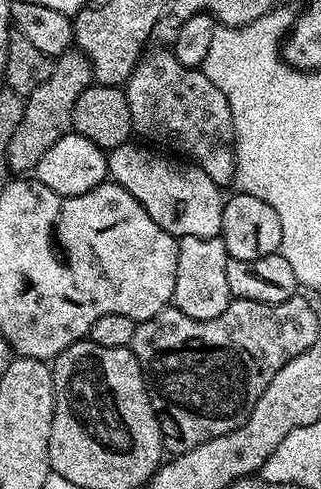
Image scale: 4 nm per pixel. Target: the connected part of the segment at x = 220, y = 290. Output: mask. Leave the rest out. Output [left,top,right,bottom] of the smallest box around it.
[172,237,232,320]

